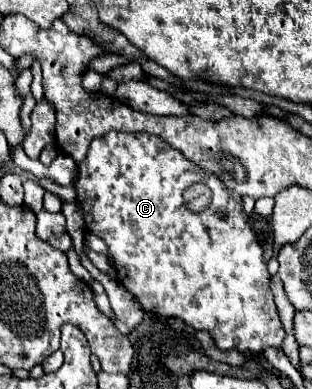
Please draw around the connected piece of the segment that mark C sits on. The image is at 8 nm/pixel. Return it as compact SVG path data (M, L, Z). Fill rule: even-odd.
M109 132L109 134L95 138L91 142L91 148L89 148L85 160L79 164L79 176L75 180L75 190L77 190L77 204L83 210L87 228L107 244L109 254L115 262L115 270L119 274L117 276L119 282L139 300L139 304L143 306L145 312L151 312L151 314L157 314L163 318L179 318L195 330L205 330L211 334L211 338L215 340L215 346L221 350L239 350L239 352L263 354L267 348L281 348L281 344L285 340L285 328L281 324L281 318L279 318L279 312L277 312L277 306L273 300L273 292L269 288L267 264L261 258L263 250L257 242L255 232L249 226L249 216L243 210L241 196L235 194L233 190L229 190L227 186L223 186L223 182L219 178L203 172L195 162L189 162L187 158L183 158L183 154L179 150L175 150L173 146L169 146L163 138L157 138L157 136L145 134L145 132ZM197 182L211 188L211 204L209 204L209 208L205 208L201 212L191 212L183 200L183 192L191 184L197 184Z

